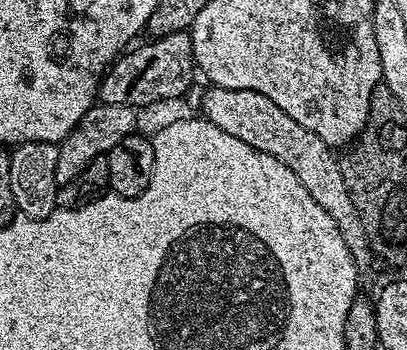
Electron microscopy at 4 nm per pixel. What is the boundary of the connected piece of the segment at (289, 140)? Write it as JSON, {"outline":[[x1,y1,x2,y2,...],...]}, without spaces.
{"outline":[[207,87,203,93,202,116,213,123,213,127,221,127,221,131,233,135,233,139,241,139,241,143,249,143,249,147,265,155,273,155,273,159,285,163,285,167,289,167,295,172,297,179,301,179,315,202,331,216,333,223,337,223,341,239,345,239,345,247,349,247,349,255,356,266,364,267,363,265,373,261,367,232,345,187,343,173,339,170,340,158,331,154,334,153,332,146,313,135,313,131,301,127,297,119,285,115,285,111,281,111,281,107,277,107,277,103,269,99,269,95,261,95,257,91]]}

